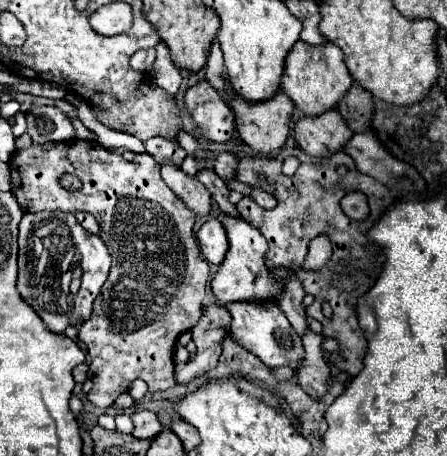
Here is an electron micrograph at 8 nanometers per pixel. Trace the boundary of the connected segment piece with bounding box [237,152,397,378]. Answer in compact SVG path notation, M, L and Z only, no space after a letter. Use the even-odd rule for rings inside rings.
M337 152L325 160L303 156L303 158L299 158L299 162L301 164L295 172L295 176L283 176L281 170L277 170L277 174L273 174L275 168L281 168L281 162L277 158L273 158L273 160L249 158L249 156L241 158L239 170L237 170L237 180L241 180L247 186L263 188L263 190L271 192L277 198L277 208L273 208L269 212L269 210L263 210L261 206L257 206L251 198L243 198L237 204L237 210L249 224L253 224L265 236L265 240L269 244L269 252L267 252L267 260L265 260L267 266L269 264L289 264L291 268L297 268L297 264L301 264L305 260L309 242L315 236L325 234L331 240L331 246L333 246L331 260L317 272L297 270L297 278L301 280L305 292L315 298L315 302L311 306L307 306L307 316L319 320L323 324L323 334L337 340L341 346L337 352L329 354L331 364L335 368L339 368L341 372L347 372L349 378L355 378L361 372L361 362L367 352L365 332L361 330L359 320L357 320L357 300L361 296L361 292L357 288L361 284L373 284L379 278L383 264L385 264L383 248L377 246L375 242L369 242L367 232L381 218L381 208L387 210L391 204L397 202L397 198L395 198L395 192L387 190L371 176L361 174L355 168L351 156L347 156L345 152ZM337 166L345 166L347 174L339 176ZM353 190L359 190L363 194L367 194L367 198L369 198L371 216L365 222L353 222L341 210L339 200ZM323 302L329 302L333 308L331 320L327 320L321 312Z

